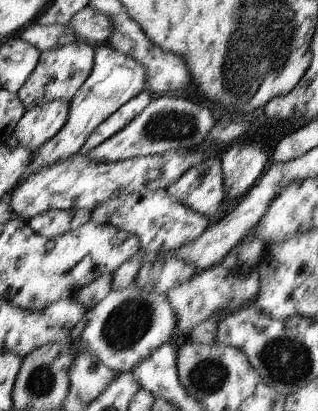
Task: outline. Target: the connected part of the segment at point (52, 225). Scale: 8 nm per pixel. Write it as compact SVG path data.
M68 209L49 210L27 221L31 229L46 238L63 235L77 229L82 223L89 222L92 210Z

